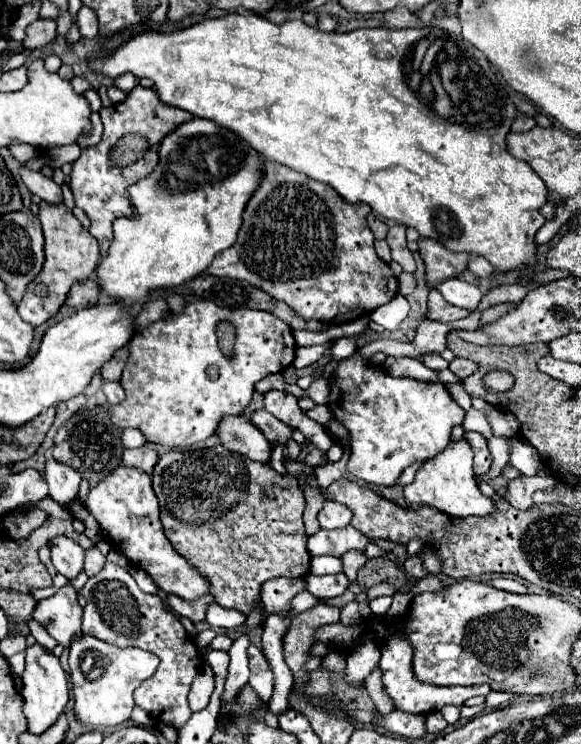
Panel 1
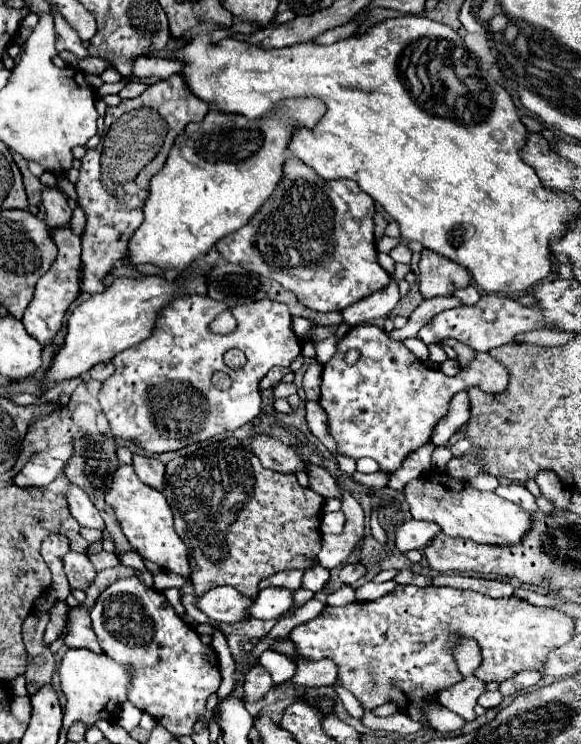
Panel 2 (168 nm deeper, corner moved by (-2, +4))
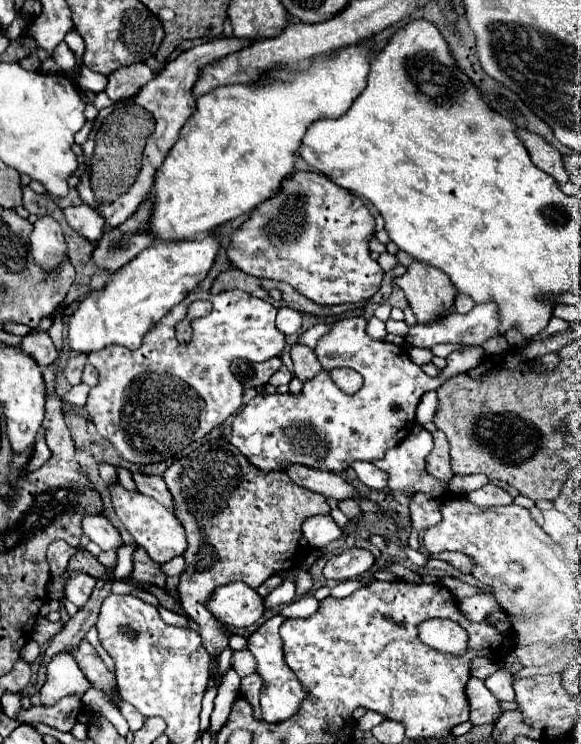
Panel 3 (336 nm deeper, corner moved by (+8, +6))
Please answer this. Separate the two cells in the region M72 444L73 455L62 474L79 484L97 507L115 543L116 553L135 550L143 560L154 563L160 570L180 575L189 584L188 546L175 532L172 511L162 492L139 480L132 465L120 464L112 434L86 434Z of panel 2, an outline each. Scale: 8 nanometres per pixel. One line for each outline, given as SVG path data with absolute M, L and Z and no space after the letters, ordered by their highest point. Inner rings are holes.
M86 434L84 437L76 438L72 441L72 454L71 459L67 461L62 474L67 476L70 482L79 484L85 492L91 502L97 507L100 515L105 522L105 528L111 534L113 543L115 543L116 553L132 551L131 545L128 543L127 538L123 535L120 530L120 525L115 518L115 513L110 507L105 503L104 495L106 491L109 490L111 486L113 475L120 467L120 461L117 459L117 443L115 443L114 436L97 434Z
M120 464L104 500L115 513L120 530L132 550L137 551L143 560L154 563L160 570L180 575L187 584L190 583L188 546L185 546L185 542L175 532L172 511L162 492L139 480L132 465Z

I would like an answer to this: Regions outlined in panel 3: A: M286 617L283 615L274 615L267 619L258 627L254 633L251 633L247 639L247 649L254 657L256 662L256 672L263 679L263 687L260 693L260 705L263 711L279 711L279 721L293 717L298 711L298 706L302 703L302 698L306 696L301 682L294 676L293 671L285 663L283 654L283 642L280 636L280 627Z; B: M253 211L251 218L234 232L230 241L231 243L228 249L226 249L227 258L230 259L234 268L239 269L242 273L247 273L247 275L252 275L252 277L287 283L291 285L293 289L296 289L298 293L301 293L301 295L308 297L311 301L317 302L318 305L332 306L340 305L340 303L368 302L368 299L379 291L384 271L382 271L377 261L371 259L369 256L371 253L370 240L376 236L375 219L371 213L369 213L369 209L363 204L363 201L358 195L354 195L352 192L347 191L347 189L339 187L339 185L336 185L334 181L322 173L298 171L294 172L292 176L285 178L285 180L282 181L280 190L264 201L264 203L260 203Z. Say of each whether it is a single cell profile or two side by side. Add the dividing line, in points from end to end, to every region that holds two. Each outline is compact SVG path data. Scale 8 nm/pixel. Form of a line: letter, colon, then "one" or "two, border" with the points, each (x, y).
A: one
B: one

